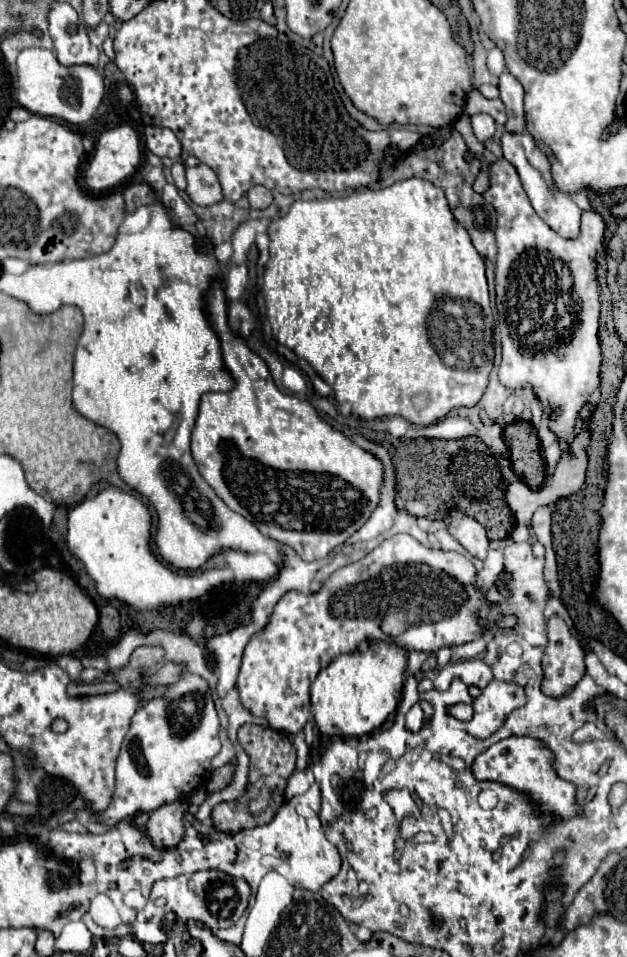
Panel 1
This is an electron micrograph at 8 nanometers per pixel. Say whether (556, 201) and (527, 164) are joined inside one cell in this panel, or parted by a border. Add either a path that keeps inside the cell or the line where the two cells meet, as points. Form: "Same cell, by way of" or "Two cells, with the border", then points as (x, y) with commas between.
Same cell, by way of (541, 184)

